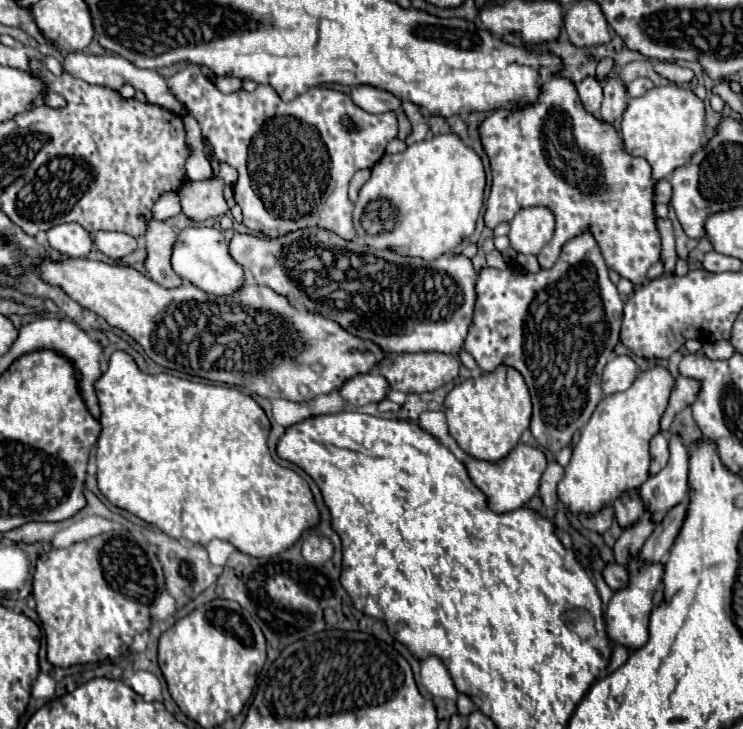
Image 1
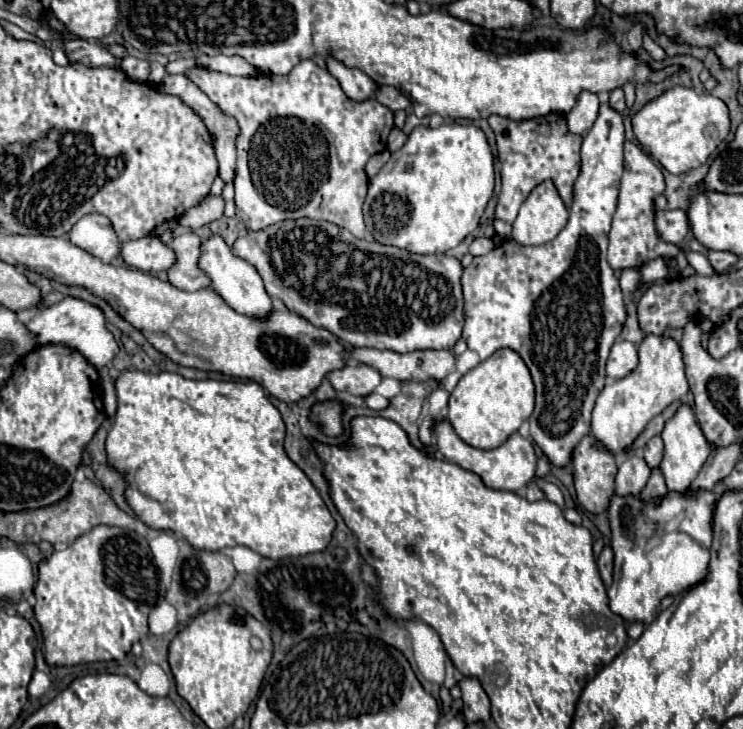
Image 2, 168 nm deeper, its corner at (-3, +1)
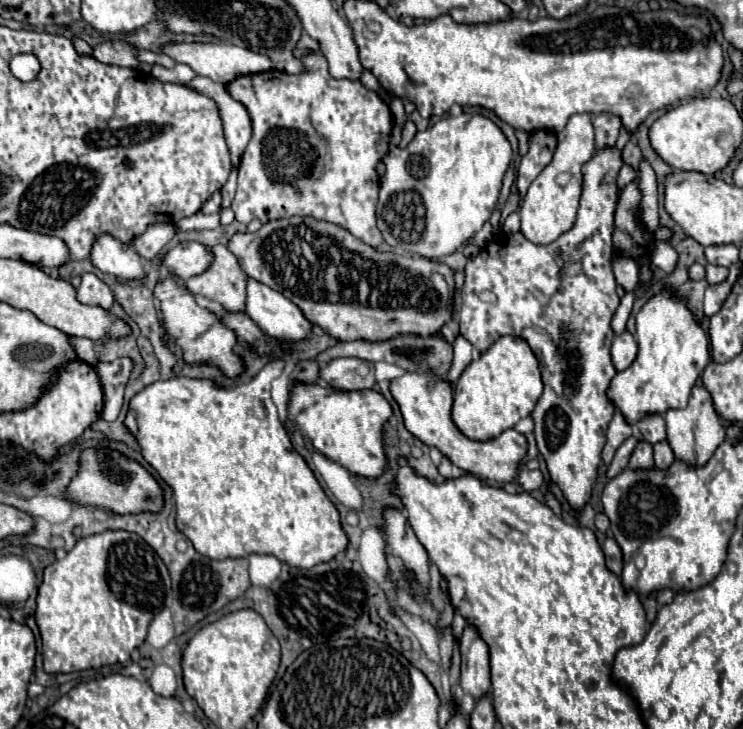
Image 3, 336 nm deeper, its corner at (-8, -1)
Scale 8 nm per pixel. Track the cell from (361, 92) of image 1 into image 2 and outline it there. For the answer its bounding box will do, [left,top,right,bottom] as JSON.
[325,53,377,101]

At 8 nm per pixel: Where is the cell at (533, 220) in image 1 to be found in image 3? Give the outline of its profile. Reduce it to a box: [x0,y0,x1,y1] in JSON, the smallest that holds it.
[518,113,596,245]

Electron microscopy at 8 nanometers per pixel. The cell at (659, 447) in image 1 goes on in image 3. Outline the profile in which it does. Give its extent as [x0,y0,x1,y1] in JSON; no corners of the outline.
[636,415,666,445]

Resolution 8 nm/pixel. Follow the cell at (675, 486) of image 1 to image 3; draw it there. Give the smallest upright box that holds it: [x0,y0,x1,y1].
[664,387,726,467]

